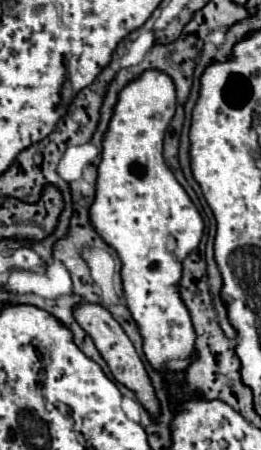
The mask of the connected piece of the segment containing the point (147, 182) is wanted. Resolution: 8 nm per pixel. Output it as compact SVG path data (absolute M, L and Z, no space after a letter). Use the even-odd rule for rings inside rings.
M144 71L142 77L120 91L114 117L118 123L124 123L124 117L130 117L128 123L132 125L122 125L104 135L90 219L100 237L118 251L124 263L122 281L126 303L140 327L146 359L156 371L166 369L172 373L172 381L180 381L182 369L194 355L196 335L188 309L178 295L178 283L184 257L196 249L202 239L204 221L162 159L162 139L174 109L174 83L162 71ZM140 117L144 117L144 127L136 125L140 123Z

